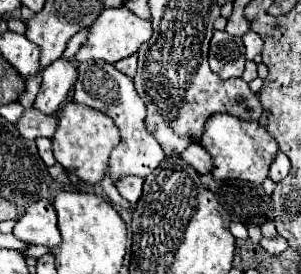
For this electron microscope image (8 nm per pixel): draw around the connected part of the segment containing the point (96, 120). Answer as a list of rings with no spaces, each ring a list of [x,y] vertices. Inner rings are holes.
[[[67,103],[63,105],[61,113],[57,115],[57,129],[51,137],[53,143],[53,157],[71,173],[75,173],[81,181],[87,181],[91,185],[101,183],[103,173],[109,165],[109,155],[113,145],[117,145],[117,127],[113,125],[113,119],[105,113],[85,107],[81,103]]]

